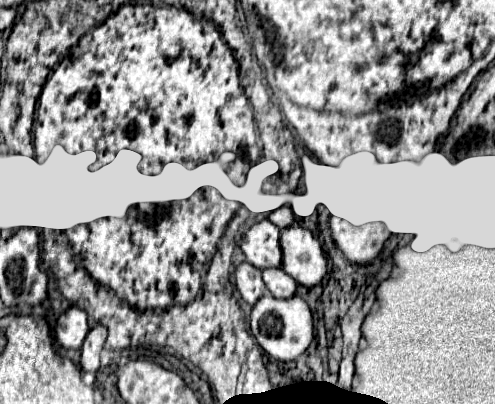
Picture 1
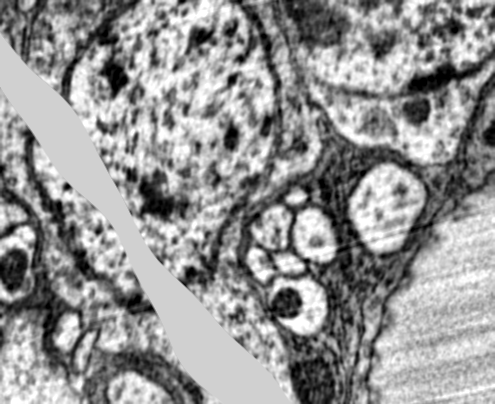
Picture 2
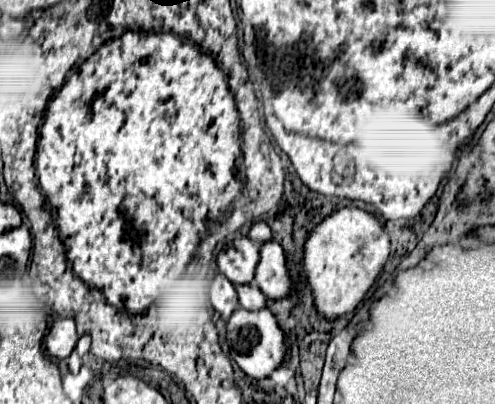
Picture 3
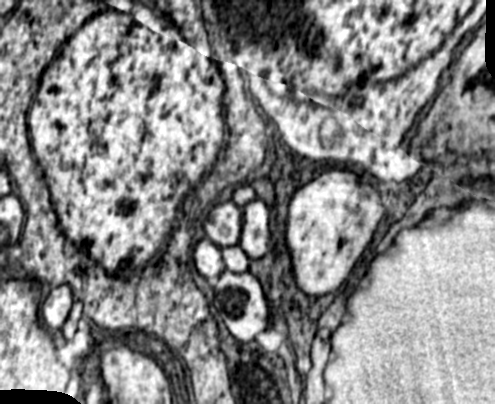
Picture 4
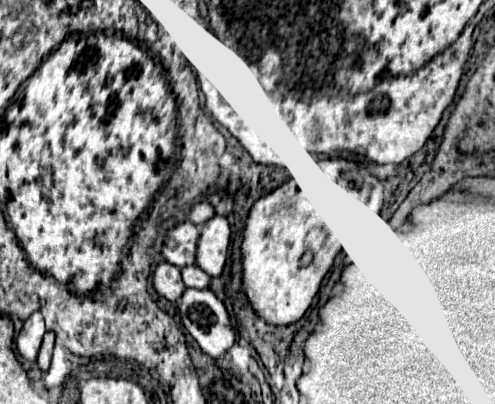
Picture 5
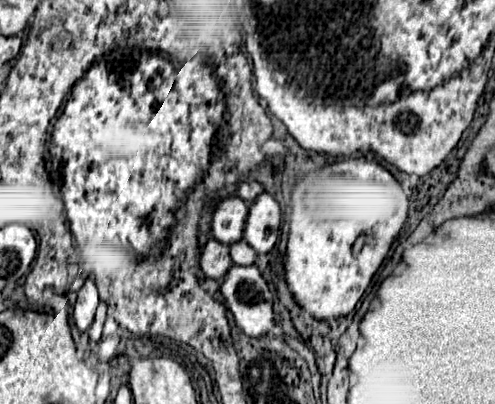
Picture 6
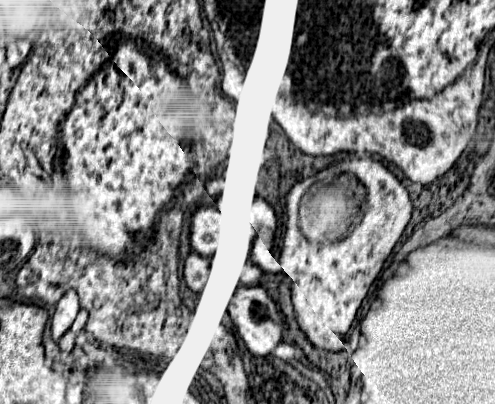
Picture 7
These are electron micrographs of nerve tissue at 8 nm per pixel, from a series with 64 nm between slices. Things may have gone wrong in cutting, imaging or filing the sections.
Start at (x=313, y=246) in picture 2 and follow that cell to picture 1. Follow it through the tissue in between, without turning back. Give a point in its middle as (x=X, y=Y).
(x=302, y=259)

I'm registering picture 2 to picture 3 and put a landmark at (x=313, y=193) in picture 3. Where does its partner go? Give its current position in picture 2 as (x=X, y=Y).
(x=346, y=146)

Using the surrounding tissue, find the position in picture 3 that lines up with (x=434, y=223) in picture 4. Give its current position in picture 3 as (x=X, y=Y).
(x=443, y=262)

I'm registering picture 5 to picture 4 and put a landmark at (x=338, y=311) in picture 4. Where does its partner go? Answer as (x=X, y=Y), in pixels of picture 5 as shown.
(x=309, y=326)

